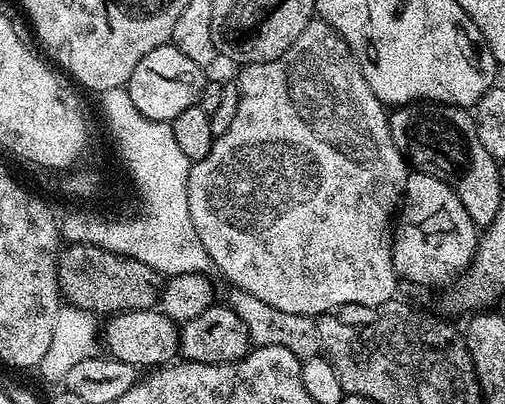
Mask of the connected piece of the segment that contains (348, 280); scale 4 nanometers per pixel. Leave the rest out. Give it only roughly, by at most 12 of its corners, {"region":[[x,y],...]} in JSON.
{"region":[[314,18],[188,169],[233,289],[397,295],[410,165]]}

